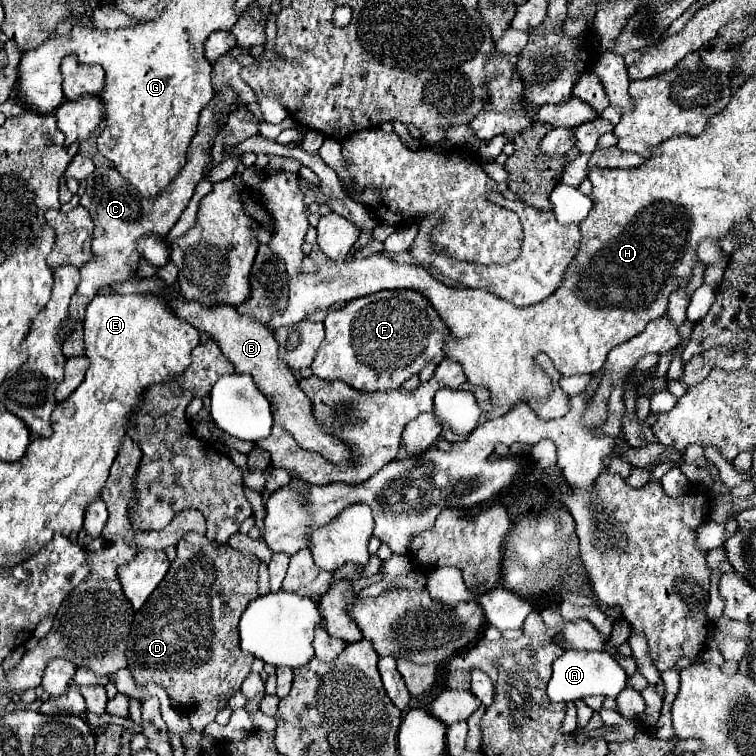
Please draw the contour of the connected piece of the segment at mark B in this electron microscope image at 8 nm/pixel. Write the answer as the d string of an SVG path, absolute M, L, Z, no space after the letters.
M178 296L178 300L172 304L172 310L178 316L186 318L188 324L198 328L200 332L208 332L210 338L220 346L222 354L234 364L238 374L250 374L254 378L258 390L262 394L266 394L268 400L272 402L272 406L276 408L276 414L274 414L276 422L280 426L284 426L294 436L294 440L300 444L300 448L320 452L334 464L350 464L350 460L352 460L350 450L334 436L328 436L316 424L308 396L300 390L298 380L292 374L292 370L286 368L286 364L282 364L282 360L278 356L278 342L276 342L274 334L264 324L258 324L252 316L238 314L234 306L224 304L224 306L206 308L200 304L186 302L182 296Z

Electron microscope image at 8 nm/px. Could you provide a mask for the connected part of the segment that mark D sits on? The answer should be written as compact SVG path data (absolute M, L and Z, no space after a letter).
M198 532L186 534L178 542L178 556L168 574L134 616L126 646L126 660L136 684L162 686L168 692L174 708L194 708L196 704L216 696L234 696L244 678L250 674L250 664L254 660L240 648L238 622L246 606L258 596L258 564L260 560L254 554L242 554L228 544L214 544Z

